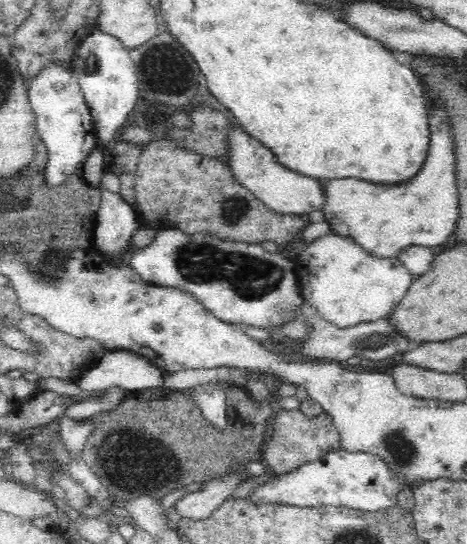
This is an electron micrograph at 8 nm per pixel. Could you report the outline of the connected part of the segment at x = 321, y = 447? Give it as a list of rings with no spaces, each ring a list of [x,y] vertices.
[[[277,408],[277,414],[272,420],[272,436],[263,444],[263,458],[274,474],[281,475],[293,471],[295,468],[314,462],[327,452],[336,452],[341,448],[340,433],[334,426],[332,417],[322,411],[317,417],[306,417],[298,408],[286,410]]]

